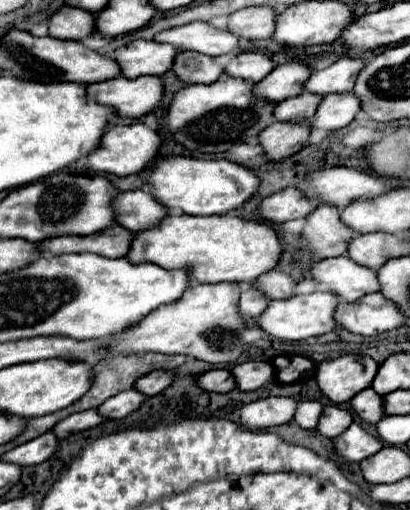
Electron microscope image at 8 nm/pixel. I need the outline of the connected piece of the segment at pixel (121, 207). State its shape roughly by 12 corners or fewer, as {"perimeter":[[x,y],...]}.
{"perimeter":[[147,190],[117,194],[117,222],[155,228],[169,210]]}

